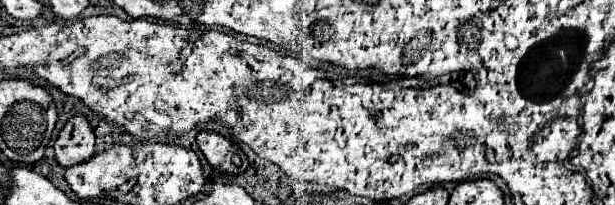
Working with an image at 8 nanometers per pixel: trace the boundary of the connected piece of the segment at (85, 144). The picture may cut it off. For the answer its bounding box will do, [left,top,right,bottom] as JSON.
[54,114,96,168]

